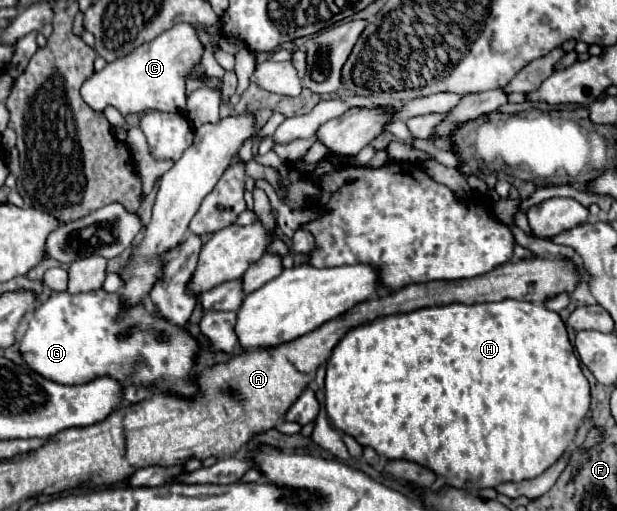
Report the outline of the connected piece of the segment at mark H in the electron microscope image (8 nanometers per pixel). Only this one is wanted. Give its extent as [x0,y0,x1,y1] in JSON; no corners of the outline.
[324,299,590,489]

